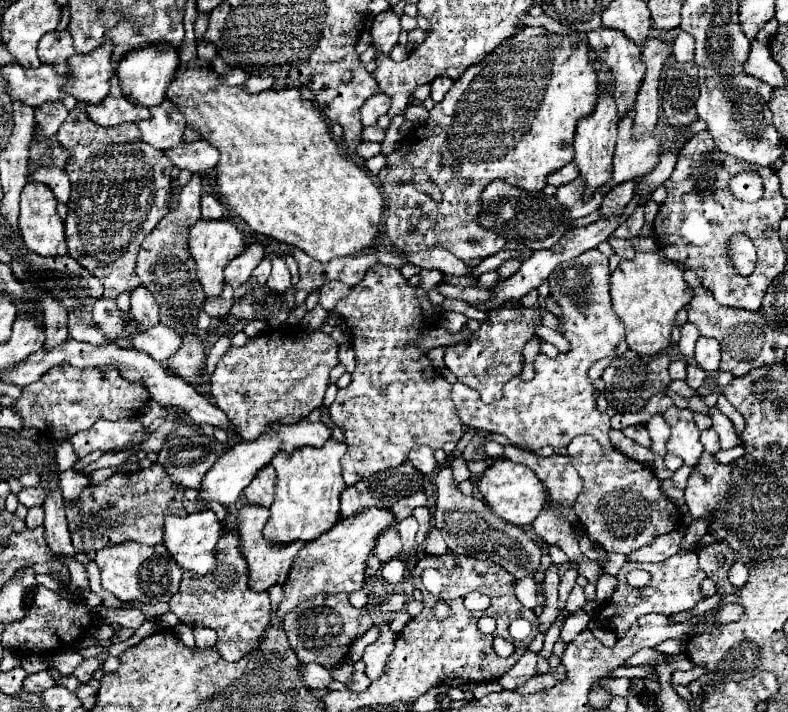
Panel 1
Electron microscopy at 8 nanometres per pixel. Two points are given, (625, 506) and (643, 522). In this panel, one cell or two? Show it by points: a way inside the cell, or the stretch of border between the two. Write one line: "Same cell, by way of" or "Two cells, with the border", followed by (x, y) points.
Same cell, by way of (639, 509)

